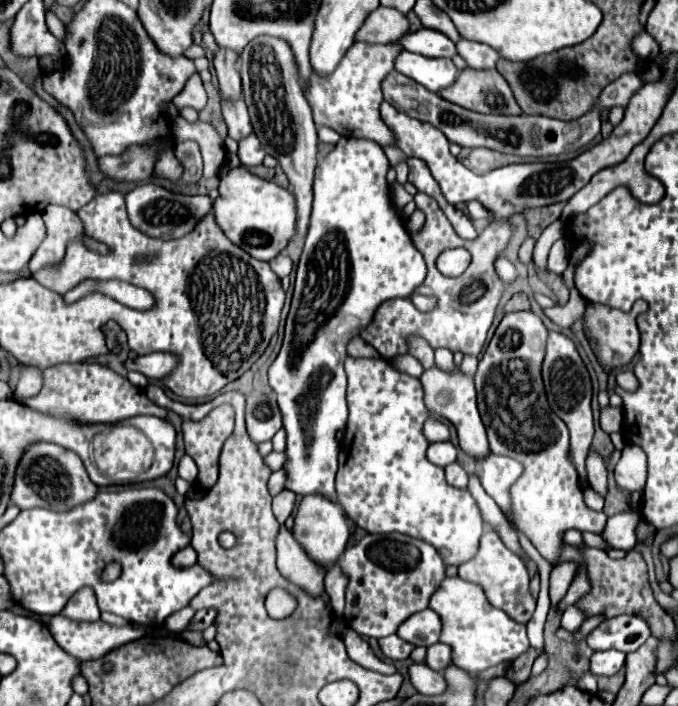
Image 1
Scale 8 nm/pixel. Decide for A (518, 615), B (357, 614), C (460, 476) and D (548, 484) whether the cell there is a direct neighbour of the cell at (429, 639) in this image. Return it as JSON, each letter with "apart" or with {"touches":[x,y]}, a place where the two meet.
{"A":"apart","B":{"touches":[410,616]},"C":"apart","D":"apart"}

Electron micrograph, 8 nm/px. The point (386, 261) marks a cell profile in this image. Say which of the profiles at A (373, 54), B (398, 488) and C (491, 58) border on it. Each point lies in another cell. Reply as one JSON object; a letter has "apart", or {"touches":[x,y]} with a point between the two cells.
{"A":{"touches":[363,138]},"B":{"touches":[346,392]},"C":"apart"}

